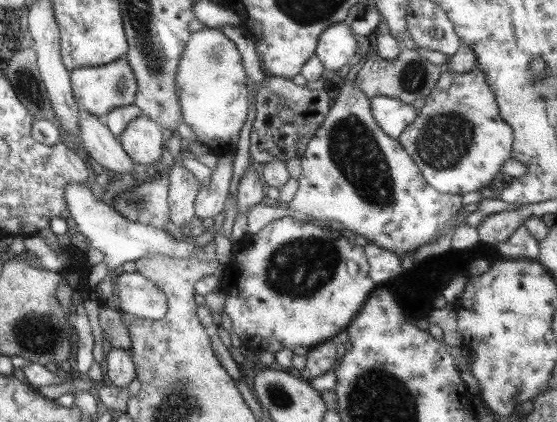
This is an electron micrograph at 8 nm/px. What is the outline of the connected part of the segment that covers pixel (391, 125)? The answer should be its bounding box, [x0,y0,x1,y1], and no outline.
[370,96,418,140]

